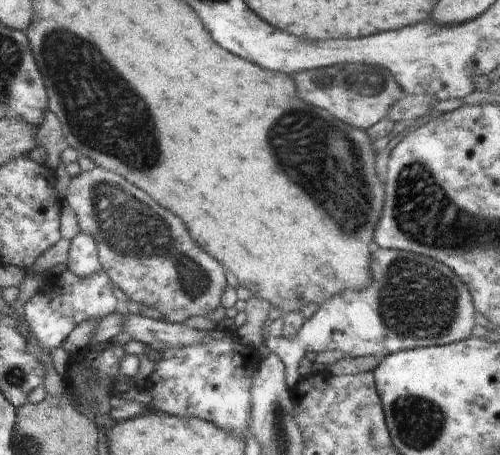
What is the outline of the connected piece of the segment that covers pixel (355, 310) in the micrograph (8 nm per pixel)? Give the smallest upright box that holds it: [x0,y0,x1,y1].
[263,249,476,392]

